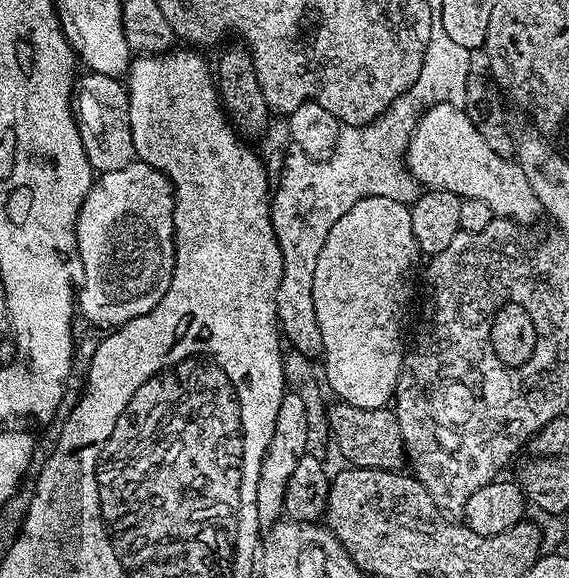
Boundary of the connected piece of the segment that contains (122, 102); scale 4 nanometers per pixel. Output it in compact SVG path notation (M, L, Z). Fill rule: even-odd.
M86 72L77 79L72 105L74 119L78 122L80 140L90 161L90 166L98 174L116 172L116 168L128 168L130 162L135 161L132 124L130 123L130 95L127 87L119 79L93 72Z

